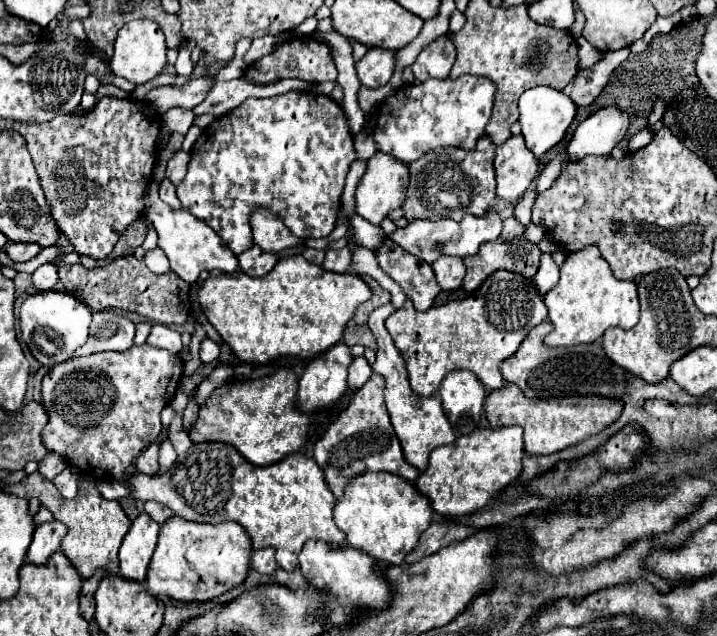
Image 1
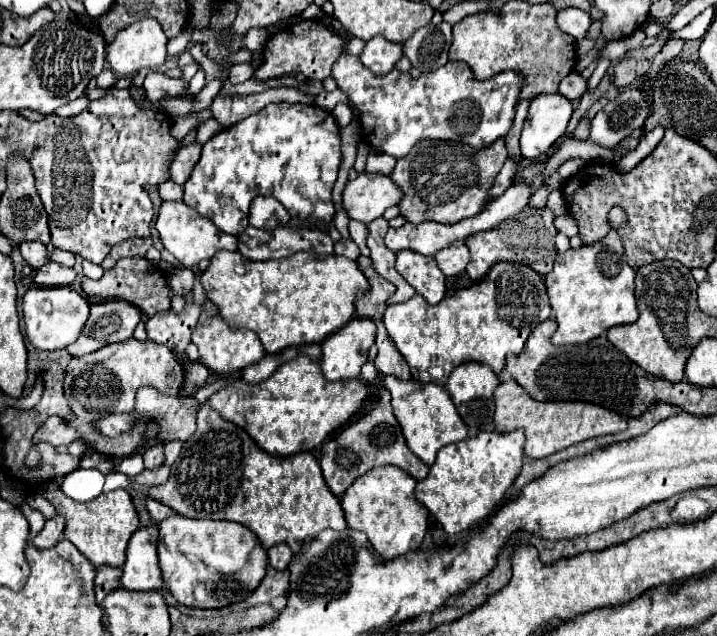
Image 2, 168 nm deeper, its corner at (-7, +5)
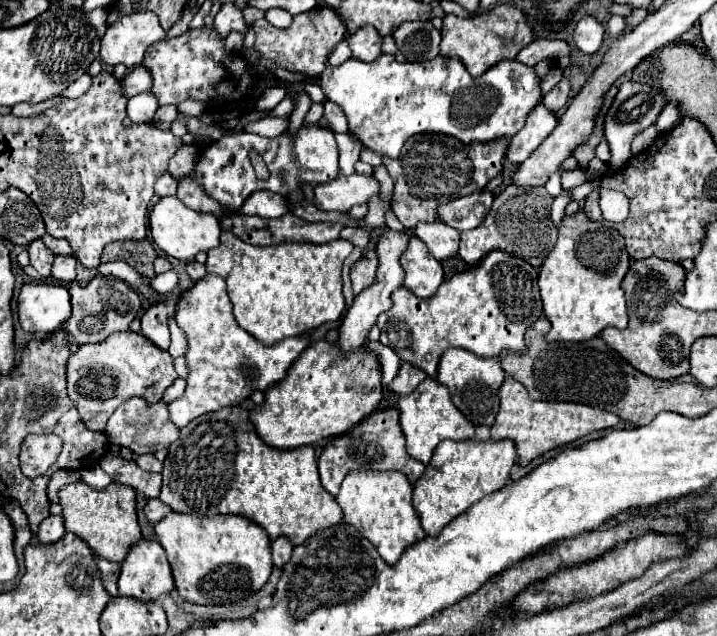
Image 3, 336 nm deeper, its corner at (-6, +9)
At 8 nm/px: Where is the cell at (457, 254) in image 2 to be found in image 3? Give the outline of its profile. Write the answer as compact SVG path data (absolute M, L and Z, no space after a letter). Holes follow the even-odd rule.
M418 223L414 227L414 235L428 245L430 253L438 261L448 259L448 257L458 253L460 233L456 229L450 229L448 225L442 225L442 223Z

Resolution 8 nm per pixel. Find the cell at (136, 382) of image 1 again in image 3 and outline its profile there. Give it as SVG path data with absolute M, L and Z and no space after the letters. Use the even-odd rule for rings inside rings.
M118 331L108 335L102 343L80 345L80 349L68 359L68 393L70 393L70 399L76 403L76 409L80 411L80 419L84 421L84 425L92 431L104 431L108 417L130 397L142 397L144 401L148 401L148 405L158 403L166 387L176 379L176 375L168 373L166 369L174 369L172 357L168 355L168 351L158 349L140 333Z

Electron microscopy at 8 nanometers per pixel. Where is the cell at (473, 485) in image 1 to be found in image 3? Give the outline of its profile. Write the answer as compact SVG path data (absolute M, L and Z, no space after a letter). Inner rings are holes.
M442 441L424 475L414 483L412 505L420 517L426 535L438 535L454 517L470 509L482 497L502 489L510 477L510 469L516 463L516 447L512 441Z

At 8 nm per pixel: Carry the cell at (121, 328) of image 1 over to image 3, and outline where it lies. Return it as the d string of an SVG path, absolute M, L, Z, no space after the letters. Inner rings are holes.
M96 275L88 281L86 287L82 287L78 281L72 281L68 291L70 291L72 315L66 323L66 327L78 345L100 343L114 331L126 331L130 321L138 315L138 311L142 307L140 295L128 283L114 279L114 277Z

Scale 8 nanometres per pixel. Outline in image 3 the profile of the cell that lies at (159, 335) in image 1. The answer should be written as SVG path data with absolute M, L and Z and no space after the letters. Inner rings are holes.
M168 299L166 305L152 305L144 311L140 323L142 323L142 335L152 341L158 349L168 349L170 345L170 329L168 319L174 315L174 305L178 299Z

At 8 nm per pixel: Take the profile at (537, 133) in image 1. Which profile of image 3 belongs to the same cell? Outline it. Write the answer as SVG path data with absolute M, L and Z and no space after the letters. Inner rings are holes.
M542 103L530 113L524 129L520 129L514 137L510 137L506 159L514 165L522 165L530 153L554 131L556 127L556 113L550 113Z

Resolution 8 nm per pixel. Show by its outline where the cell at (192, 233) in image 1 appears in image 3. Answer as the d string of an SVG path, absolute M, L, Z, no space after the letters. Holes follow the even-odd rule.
M162 197L156 201L156 205L150 211L150 235L152 235L154 243L166 255L176 257L180 261L194 259L196 253L214 249L220 243L220 231L222 231L220 223L214 215L194 211L194 209L182 205L182 201L178 201L178 197Z

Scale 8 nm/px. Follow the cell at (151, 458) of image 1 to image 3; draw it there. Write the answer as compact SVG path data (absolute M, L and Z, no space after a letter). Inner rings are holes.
M142 455L142 457L136 457L134 461L144 471L150 471L150 473L160 473L162 471L162 463L154 455Z

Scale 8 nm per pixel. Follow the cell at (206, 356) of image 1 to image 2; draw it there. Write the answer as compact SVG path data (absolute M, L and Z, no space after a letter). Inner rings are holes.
M213 317L207 323L197 325L195 333L193 333L193 343L199 349L199 355L201 355L199 359L211 371L221 373L221 375L229 375L237 369L243 369L251 363L257 363L265 355L265 349L261 345L259 337L255 337L253 331L249 331L249 329L231 329L221 317Z

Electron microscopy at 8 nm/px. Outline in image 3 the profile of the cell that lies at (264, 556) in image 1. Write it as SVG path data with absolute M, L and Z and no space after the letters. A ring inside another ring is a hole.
M278 537L276 541L272 541L272 559L276 567L284 567L292 555L292 541L288 537Z

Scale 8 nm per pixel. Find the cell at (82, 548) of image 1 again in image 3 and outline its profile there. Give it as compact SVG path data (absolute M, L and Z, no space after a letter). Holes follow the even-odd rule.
M76 481L60 489L60 505L64 509L62 517L66 531L82 537L98 557L122 563L130 547L142 537L136 517L136 491L128 485L110 483L106 489L98 491L82 481Z

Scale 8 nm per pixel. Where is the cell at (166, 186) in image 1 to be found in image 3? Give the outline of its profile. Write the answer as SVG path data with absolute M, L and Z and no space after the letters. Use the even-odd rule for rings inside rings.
M162 173L154 185L154 191L158 197L166 197L166 195L176 195L176 179L170 177L170 173Z

